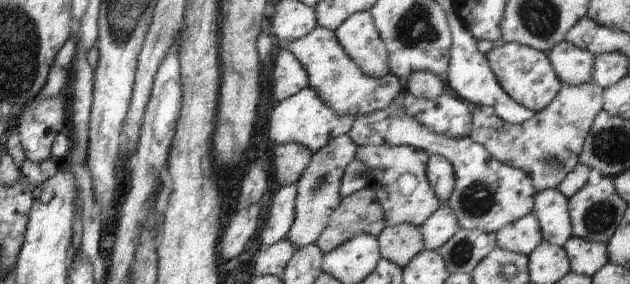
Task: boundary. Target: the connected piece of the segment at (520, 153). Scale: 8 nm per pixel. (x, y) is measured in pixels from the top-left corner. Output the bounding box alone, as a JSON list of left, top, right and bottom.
[469,81,602,193]

